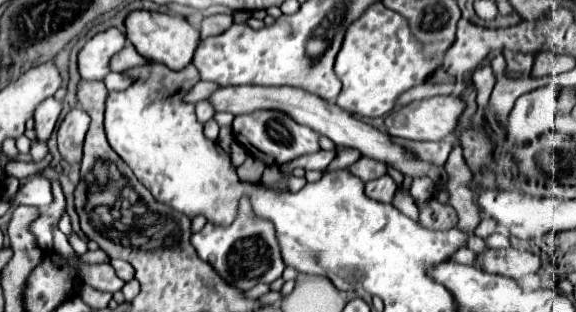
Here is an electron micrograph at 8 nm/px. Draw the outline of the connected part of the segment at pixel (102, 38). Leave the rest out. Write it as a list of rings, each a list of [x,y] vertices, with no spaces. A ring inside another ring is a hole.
[[[115,27],[93,35],[79,51],[79,75],[83,79],[103,79],[109,73],[111,55],[115,55],[115,51],[121,51],[125,43],[125,35]]]

